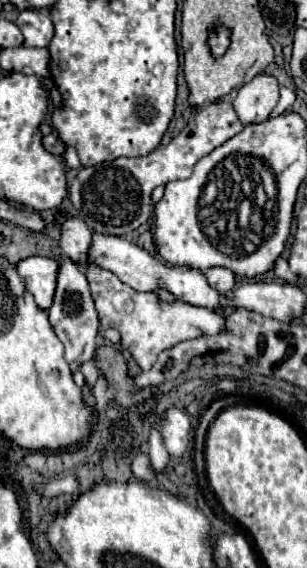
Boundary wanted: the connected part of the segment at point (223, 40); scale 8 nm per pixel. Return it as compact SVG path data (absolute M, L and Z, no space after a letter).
M214 26L208 30L208 48L214 58L224 56L230 46L230 30L224 26Z

